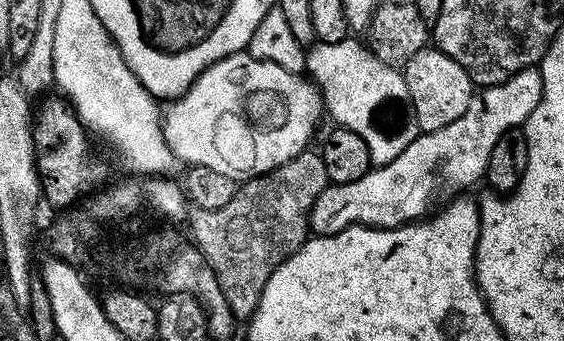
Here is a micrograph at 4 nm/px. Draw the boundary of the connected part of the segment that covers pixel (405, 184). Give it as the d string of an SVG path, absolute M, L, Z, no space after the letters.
M530 68L527 70L521 70L515 76L511 76L503 84L498 86L487 86L478 89L476 93L472 95L470 100L470 106L467 108L463 116L460 116L454 123L447 124L445 128L441 128L439 131L433 131L430 133L418 133L415 140L411 140L411 144L407 144L407 148L403 148L403 152L399 152L399 156L395 156L395 160L391 160L386 166L379 166L376 168L370 168L366 174L359 176L359 180L351 180L347 184L339 184L334 186L332 184L325 187L325 191L319 196L319 200L315 200L313 210L309 213L309 228L314 235L324 236L326 234L337 234L341 230L347 230L351 226L367 226L370 228L380 228L382 230L392 230L395 226L400 226L406 220L417 220L422 217L421 209L425 206L425 193L429 190L429 185L433 182L433 173L437 169L446 170L451 177L457 182L477 182L482 181L485 178L485 169L489 163L489 157L491 156L491 148L495 148L495 144L500 138L507 133L516 131L518 128L524 127L525 121L531 116L531 112L535 112L535 108L539 104L541 99L541 72L540 69Z

